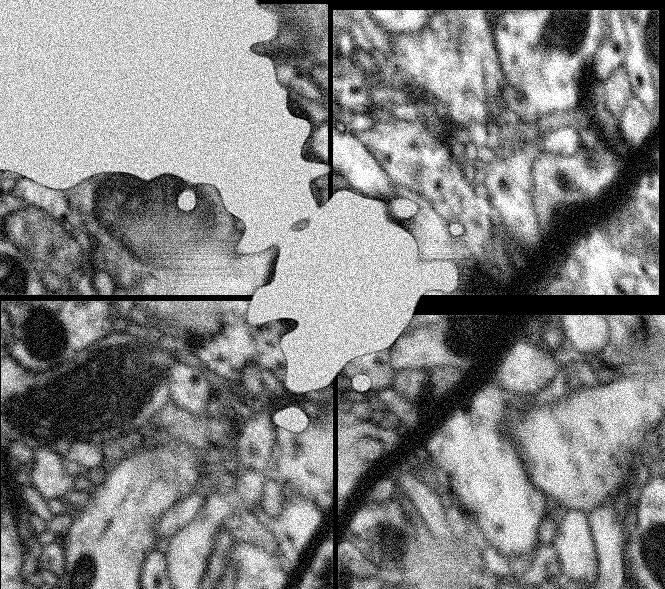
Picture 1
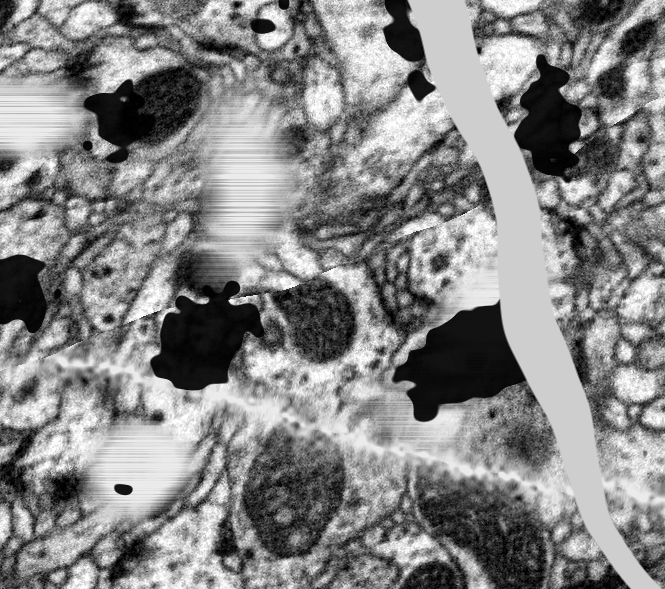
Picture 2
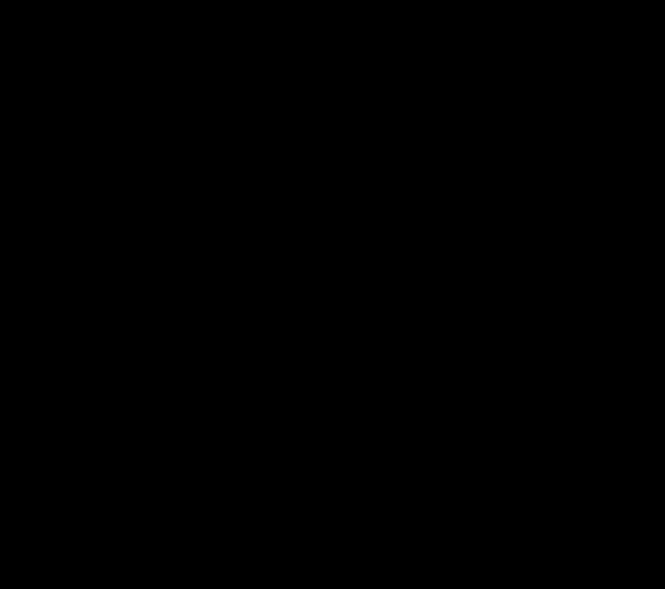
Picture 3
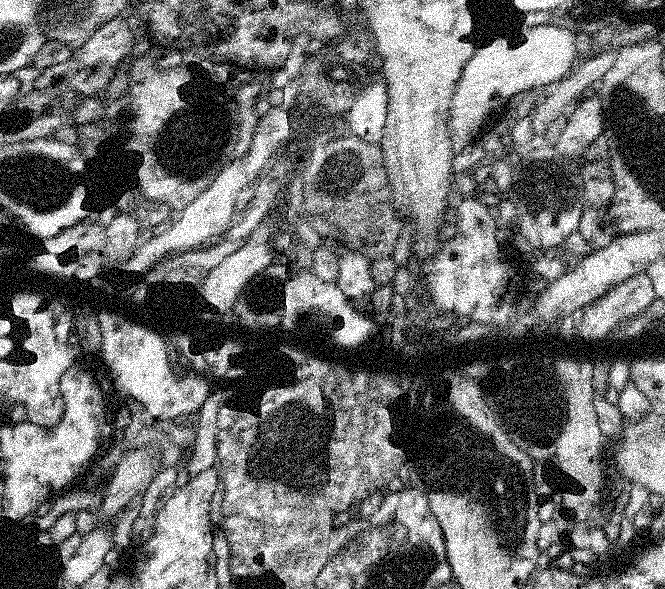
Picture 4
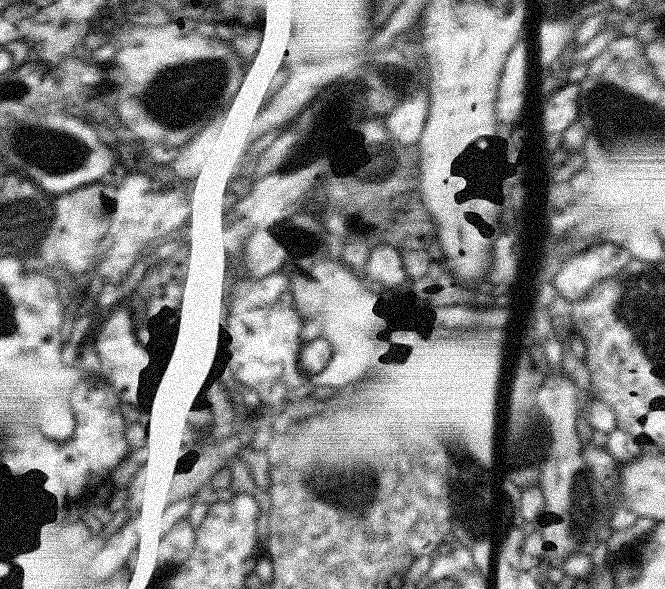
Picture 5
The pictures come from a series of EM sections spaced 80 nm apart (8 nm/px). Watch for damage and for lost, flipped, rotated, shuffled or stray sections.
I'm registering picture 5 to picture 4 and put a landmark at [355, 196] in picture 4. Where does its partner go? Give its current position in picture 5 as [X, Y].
[387, 185]

